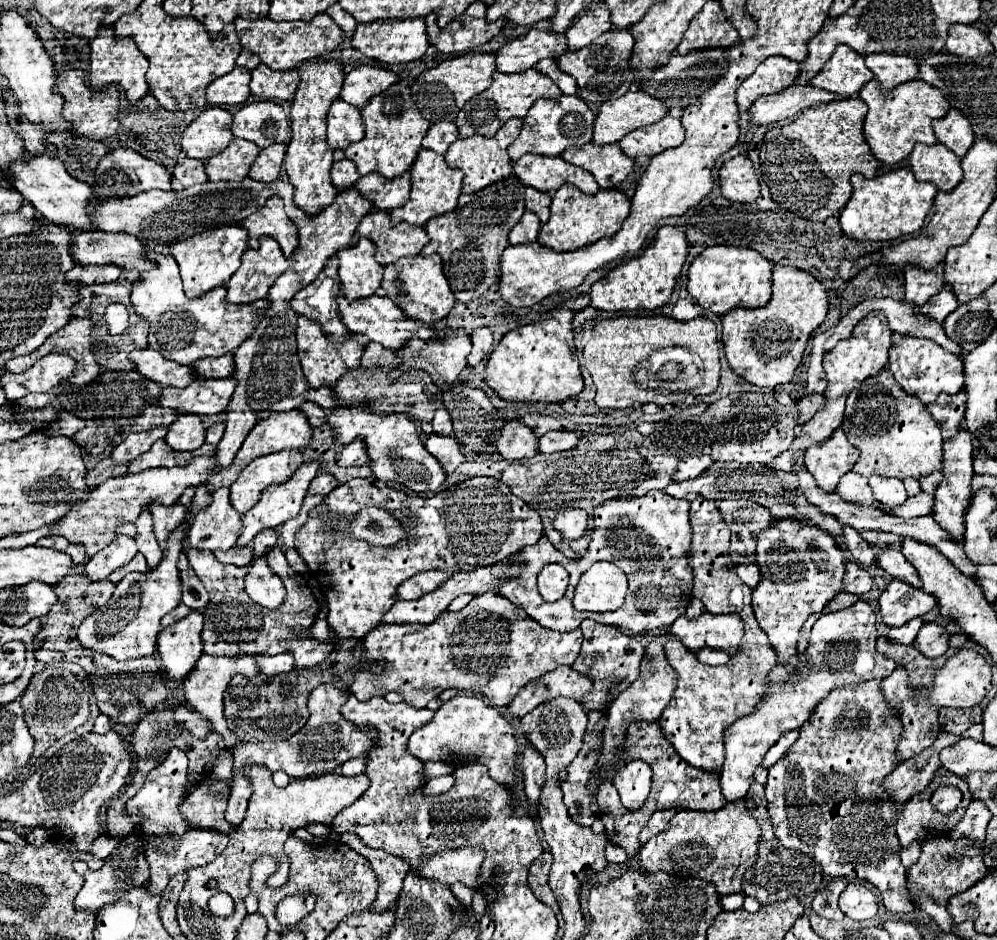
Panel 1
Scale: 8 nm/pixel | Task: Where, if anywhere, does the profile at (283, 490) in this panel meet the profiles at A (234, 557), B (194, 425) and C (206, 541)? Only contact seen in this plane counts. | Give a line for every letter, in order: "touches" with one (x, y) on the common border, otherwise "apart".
A: touches (244, 545)
B: apart
C: touches (241, 529)

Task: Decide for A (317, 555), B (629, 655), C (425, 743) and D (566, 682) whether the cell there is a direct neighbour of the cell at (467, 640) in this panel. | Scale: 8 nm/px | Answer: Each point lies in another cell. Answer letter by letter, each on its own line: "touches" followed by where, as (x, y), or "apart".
A: touches (371, 631)
B: touches (581, 645)
C: touches (482, 697)
D: touches (536, 679)

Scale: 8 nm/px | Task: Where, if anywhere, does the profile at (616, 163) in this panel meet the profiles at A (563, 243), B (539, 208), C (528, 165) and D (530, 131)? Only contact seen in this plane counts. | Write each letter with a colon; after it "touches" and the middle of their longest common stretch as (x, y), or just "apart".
A: touches (606, 188)
B: apart
C: touches (582, 168)
D: touches (575, 147)

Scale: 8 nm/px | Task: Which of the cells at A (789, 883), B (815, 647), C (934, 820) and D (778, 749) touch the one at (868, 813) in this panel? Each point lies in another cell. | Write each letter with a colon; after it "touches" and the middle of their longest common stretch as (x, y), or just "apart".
A: touches (783, 845)
B: touches (831, 691)
C: touches (895, 828)
D: touches (786, 751)

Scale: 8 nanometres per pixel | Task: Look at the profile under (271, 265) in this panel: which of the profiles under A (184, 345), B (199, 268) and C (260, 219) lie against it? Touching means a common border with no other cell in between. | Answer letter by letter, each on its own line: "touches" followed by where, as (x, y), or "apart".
A: touches (239, 303)
B: touches (237, 268)
C: touches (274, 240)

